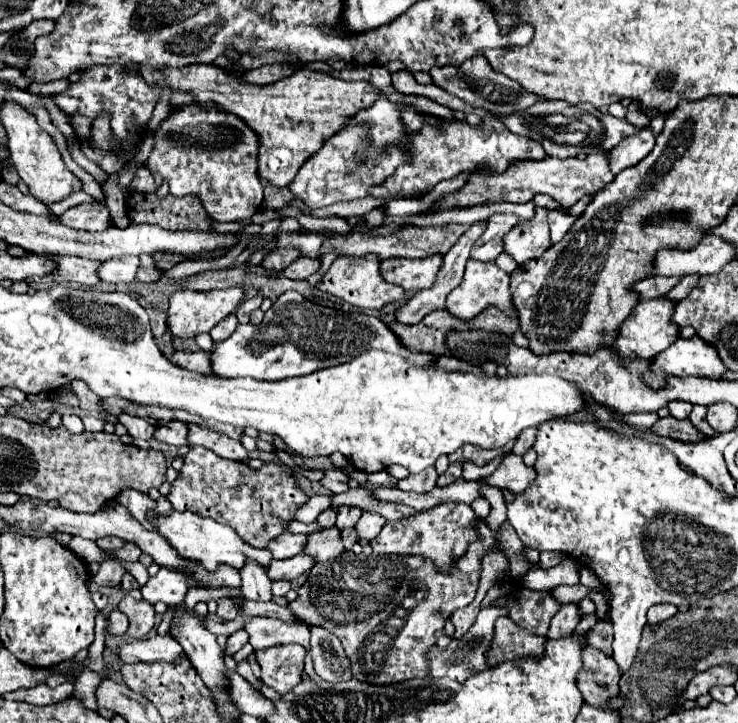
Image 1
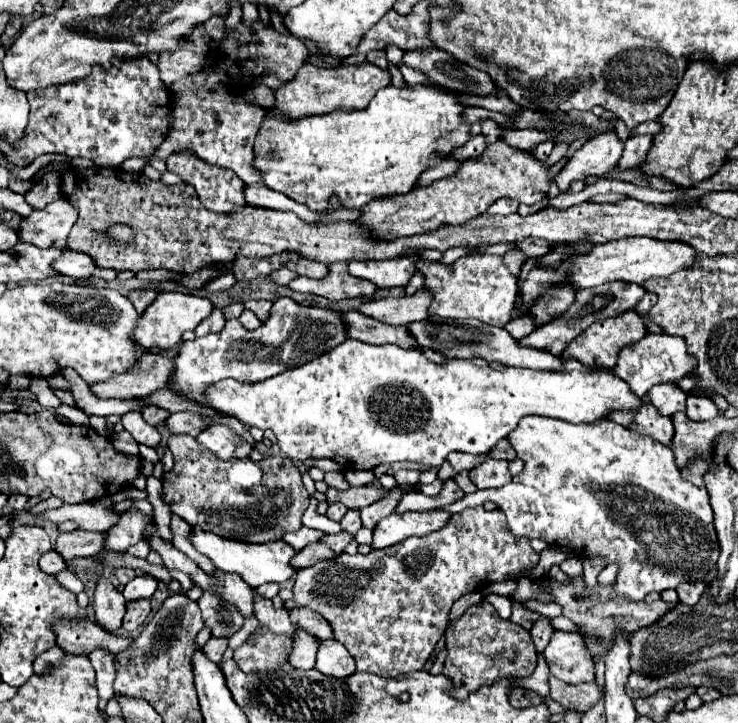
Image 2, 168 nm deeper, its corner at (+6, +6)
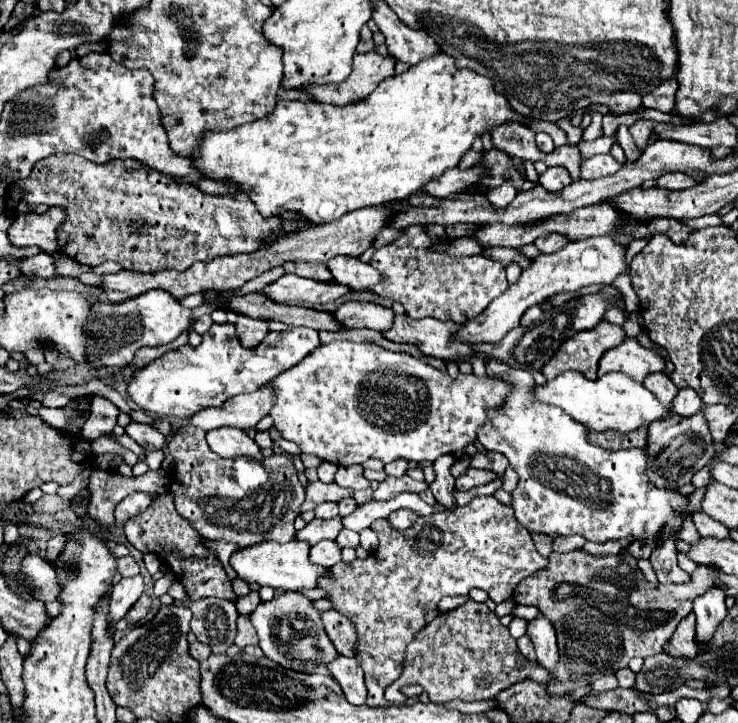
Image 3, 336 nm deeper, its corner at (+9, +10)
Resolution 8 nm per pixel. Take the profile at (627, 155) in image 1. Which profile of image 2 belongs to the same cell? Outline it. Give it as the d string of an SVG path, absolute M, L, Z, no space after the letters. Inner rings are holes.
M613 131L597 135L589 139L579 151L575 151L573 157L569 157L555 185L559 187L559 191L567 191L573 181L587 179L591 175L603 177L619 163L621 153L623 153L623 143L617 139Z

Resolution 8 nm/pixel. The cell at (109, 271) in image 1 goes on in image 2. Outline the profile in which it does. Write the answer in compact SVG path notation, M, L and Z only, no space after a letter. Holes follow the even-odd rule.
M71 249L63 251L63 257L59 257L59 261L55 261L55 273L59 275L67 275L73 279L85 279L95 271L95 261L85 255L85 253L77 253Z

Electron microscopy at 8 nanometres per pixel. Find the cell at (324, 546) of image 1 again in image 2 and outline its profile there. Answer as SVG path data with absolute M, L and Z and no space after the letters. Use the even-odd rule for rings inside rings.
M339 533L339 535L325 535L321 541L325 543L325 545L329 545L335 553L343 553L343 549L353 541L355 537L351 535L351 533Z

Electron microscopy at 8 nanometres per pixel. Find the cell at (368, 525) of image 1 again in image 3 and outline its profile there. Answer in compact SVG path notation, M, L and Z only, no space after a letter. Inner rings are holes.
M404 475L404 477L386 477L380 483L380 487L374 491L374 501L386 501L386 499L392 499L392 497L404 493L404 491L422 493L424 489L428 489L428 483L414 481L408 475Z

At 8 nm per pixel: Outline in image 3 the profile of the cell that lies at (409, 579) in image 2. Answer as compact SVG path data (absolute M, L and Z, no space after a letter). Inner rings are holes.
M476 497L472 503L468 503L468 505L464 505L464 507L456 507L456 509L452 509L452 511L442 511L442 513L436 513L436 515L418 517L414 527L420 527L420 529L396 531L396 529L392 529L392 527L388 525L386 519L374 521L374 523L372 523L372 529L380 529L380 533L378 533L378 537L380 537L378 549L374 549L372 553L368 553L368 557L364 557L364 559L354 559L352 563L340 561L340 563L336 563L332 569L328 569L328 575L322 575L322 577L318 579L318 589L324 589L324 591L326 591L326 599L334 605L334 609L336 609L338 613L342 613L344 617L348 617L348 619L354 623L354 627L356 627L358 641L356 641L356 655L354 655L354 657L356 657L356 661L360 663L360 667L362 667L364 673L366 673L366 687L368 687L368 701L366 701L366 703L368 703L370 707L389 707L394 705L384 699L384 689L400 677L400 673L402 673L402 669L404 669L404 655L406 655L408 643L412 643L414 637L426 627L426 615L432 613L432 611L438 611L438 601L440 601L442 597L446 597L446 595L466 595L472 587L480 587L480 589L488 591L488 595L490 595L492 601L500 603L500 601L512 597L514 587L516 587L522 579L530 577L532 573L536 573L536 571L540 571L540 569L544 569L544 567L548 565L548 561L536 551L534 541L532 541L532 535L528 533L528 529L524 529L524 527L516 521L516 517L512 517L512 507L510 507L510 505L504 505L504 503L500 503L500 501L496 501L494 497Z

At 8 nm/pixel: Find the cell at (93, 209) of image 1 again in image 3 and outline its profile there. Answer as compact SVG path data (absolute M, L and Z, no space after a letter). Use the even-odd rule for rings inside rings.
M50 207L46 213L26 213L14 217L8 239L16 247L30 247L38 245L46 253L58 251L56 231L66 221L66 209L64 207Z

